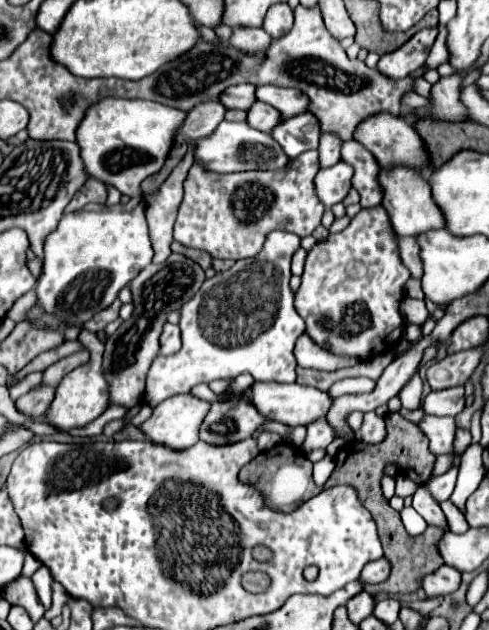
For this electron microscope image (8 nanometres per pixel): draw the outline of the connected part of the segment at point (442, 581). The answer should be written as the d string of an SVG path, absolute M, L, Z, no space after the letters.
M440 565L434 573L420 577L420 587L428 597L438 597L442 593L452 593L460 585L460 573L454 567Z

